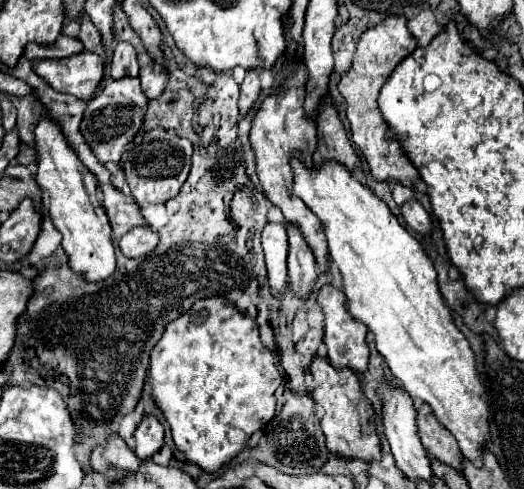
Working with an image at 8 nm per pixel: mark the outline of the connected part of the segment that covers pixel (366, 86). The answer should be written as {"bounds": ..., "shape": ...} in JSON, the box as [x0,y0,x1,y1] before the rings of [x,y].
{"bounds":[338,16,418,184],"shape":[[[390,16],[384,22],[376,24],[374,28],[366,30],[356,46],[352,66],[348,72],[342,74],[338,82],[338,90],[346,100],[346,116],[350,122],[352,130],[352,142],[356,148],[364,154],[370,172],[374,174],[376,180],[386,180],[386,182],[402,182],[402,184],[414,184],[418,180],[418,172],[410,158],[406,158],[406,152],[402,150],[398,140],[388,138],[388,124],[382,118],[378,110],[378,94],[382,84],[388,80],[392,70],[416,50],[418,42],[416,38],[408,32],[406,28],[406,18],[404,16]]]}

